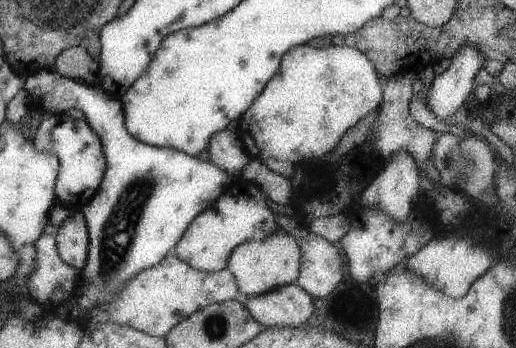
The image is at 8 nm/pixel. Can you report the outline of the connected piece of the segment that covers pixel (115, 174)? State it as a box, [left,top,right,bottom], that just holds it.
[24,69,240,322]

